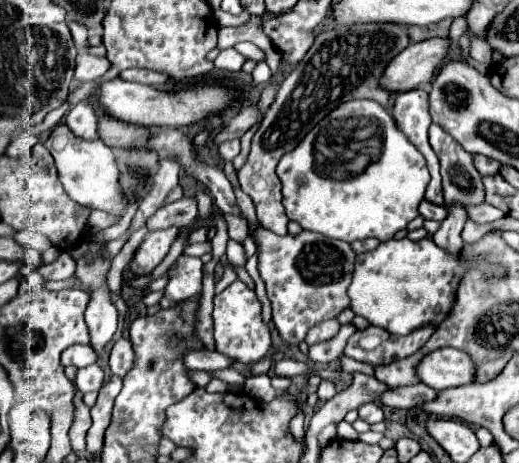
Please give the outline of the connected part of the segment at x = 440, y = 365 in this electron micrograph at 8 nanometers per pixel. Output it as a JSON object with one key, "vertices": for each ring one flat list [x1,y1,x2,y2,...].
{"vertices":[[453,347,437,349,419,361,417,377,421,383,429,385,435,391,459,387,471,383,473,361,467,353,461,353]]}

